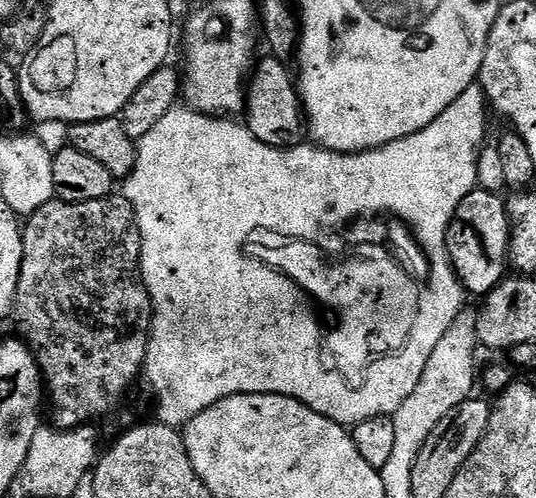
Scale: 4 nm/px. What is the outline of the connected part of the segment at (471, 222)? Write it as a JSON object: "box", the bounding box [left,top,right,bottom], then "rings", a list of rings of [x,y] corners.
{"box":[447,187,511,295],"rings":[[[476,187],[472,193],[465,195],[453,215],[451,225],[447,229],[447,250],[451,265],[458,275],[460,283],[468,294],[480,293],[486,295],[492,293],[508,276],[509,262],[507,260],[507,248],[511,238],[511,224],[507,218],[507,202],[501,196],[490,193],[484,187]]]}

